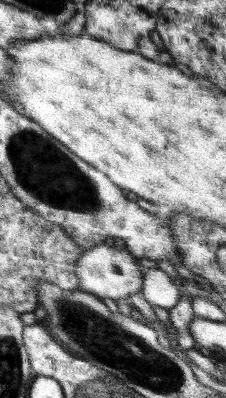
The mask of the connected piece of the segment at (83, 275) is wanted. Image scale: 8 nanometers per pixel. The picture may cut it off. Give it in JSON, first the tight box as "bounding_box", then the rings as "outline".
{"bounding_box":[76,245,144,301],"outline":[[[95,245],[90,251],[85,250],[76,266],[76,275],[79,277],[78,289],[101,299],[109,297],[115,301],[123,297],[129,299],[132,293],[141,291],[143,272],[144,268],[126,248],[117,249],[108,245]]]}

